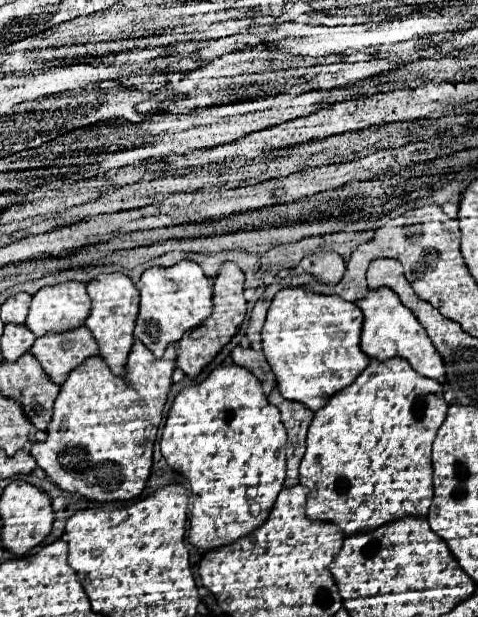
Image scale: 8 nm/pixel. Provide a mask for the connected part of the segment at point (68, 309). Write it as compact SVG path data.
M61 282L61 284L45 286L37 294L33 294L31 310L29 310L25 326L35 336L41 336L47 332L63 332L63 330L71 330L75 326L85 324L89 310L91 310L91 300L85 292L85 284L83 282Z

